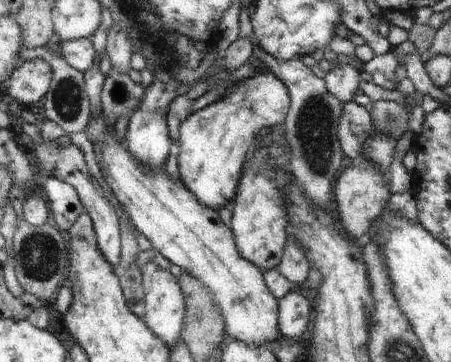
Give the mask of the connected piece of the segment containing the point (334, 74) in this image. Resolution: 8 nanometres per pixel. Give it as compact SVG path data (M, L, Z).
M334 62L334 69L330 69L322 81L328 94L342 103L350 102L352 95L358 88L359 71L352 65Z

